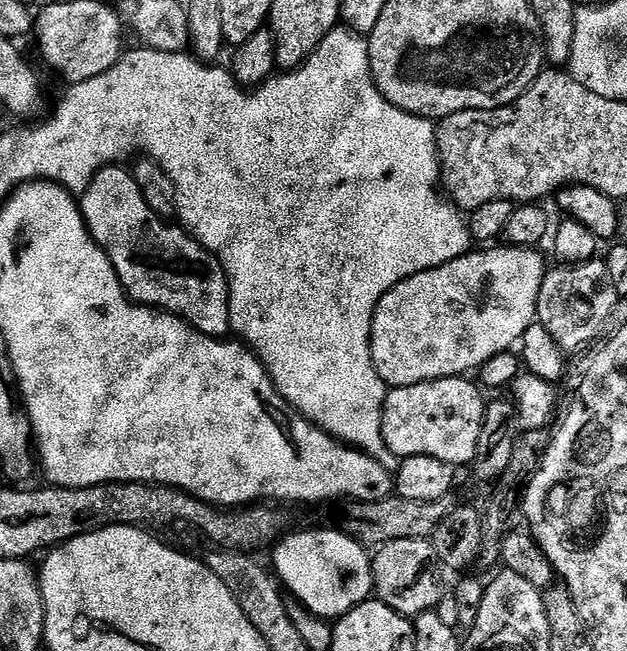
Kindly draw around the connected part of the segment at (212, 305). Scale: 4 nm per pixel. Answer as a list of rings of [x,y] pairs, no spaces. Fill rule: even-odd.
[[[124,166],[101,168],[94,176],[92,184],[79,197],[80,212],[88,227],[89,234],[96,239],[96,244],[107,254],[114,270],[120,279],[120,285],[131,300],[153,310],[171,312],[179,316],[187,324],[197,328],[202,334],[224,338],[229,335],[232,319],[228,309],[228,275],[224,267],[196,241],[191,232],[179,223],[165,222],[156,217],[154,210],[146,206],[146,198],[142,198],[142,190],[132,177],[131,171]],[[148,260],[165,260],[168,265],[151,264]]]

